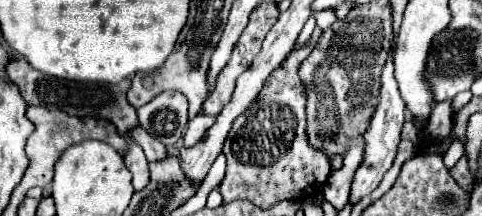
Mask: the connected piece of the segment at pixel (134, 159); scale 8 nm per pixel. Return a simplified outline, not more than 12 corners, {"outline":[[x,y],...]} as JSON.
{"outline":[[131,142],[125,166],[131,170],[135,192],[149,184],[147,158]]}

